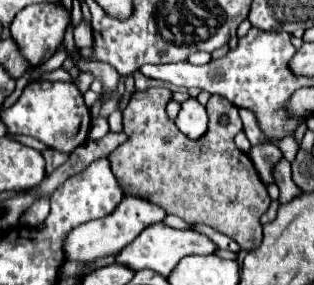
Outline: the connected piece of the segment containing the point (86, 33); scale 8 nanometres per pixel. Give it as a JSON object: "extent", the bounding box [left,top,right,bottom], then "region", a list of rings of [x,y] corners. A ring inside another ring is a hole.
{"extent":[74,19,93,58],"region":[[[83,19],[80,24],[74,28],[74,41],[76,42],[76,47],[79,49],[79,52],[83,57],[88,58],[93,54],[92,35],[92,28],[85,19]]]}

